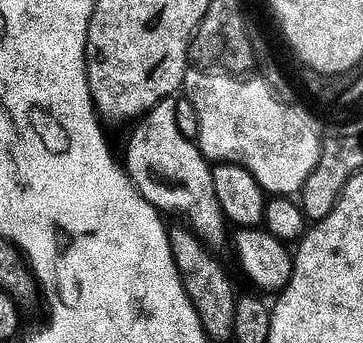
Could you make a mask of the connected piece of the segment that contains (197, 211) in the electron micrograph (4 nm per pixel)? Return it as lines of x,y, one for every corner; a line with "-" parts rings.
176,98
165,99
155,109
141,116
125,147
123,170
137,192
158,211
169,215
182,215
184,222
209,248
226,246
227,220
215,197
213,167
206,152
194,140
183,137
176,120

